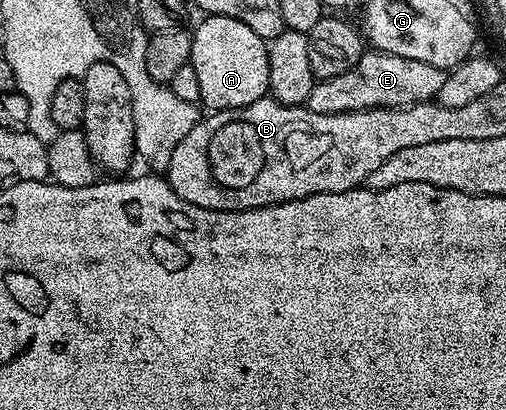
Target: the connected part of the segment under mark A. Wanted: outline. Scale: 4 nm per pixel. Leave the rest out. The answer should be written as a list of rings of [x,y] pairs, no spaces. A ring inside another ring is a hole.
[[[208,16],[202,17],[196,28],[191,32],[191,65],[193,70],[197,70],[197,82],[201,85],[201,104],[207,110],[222,110],[225,108],[244,108],[253,102],[264,99],[269,92],[269,58],[267,57],[268,41],[261,39],[257,34],[253,34],[253,30],[249,30],[249,26],[245,26],[245,22],[237,22],[237,18],[225,18],[224,16]]]

